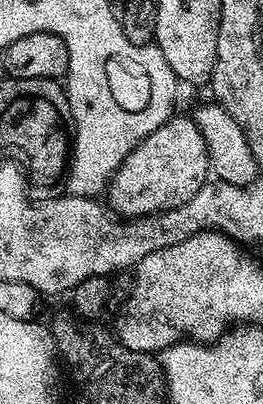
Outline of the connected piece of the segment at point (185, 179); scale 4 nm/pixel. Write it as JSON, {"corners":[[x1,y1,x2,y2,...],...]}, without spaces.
{"corners":[[169,118,159,129,145,136,110,179,108,206,118,216,144,217,174,211,179,205,191,201,191,197,195,197,195,193,199,193,201,186,210,178,207,145,199,129,193,124,192,118,177,118]]}

